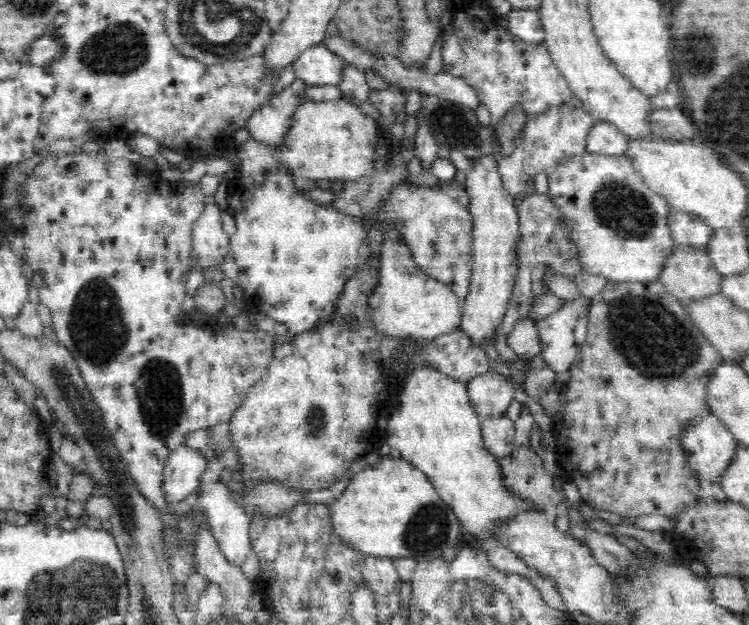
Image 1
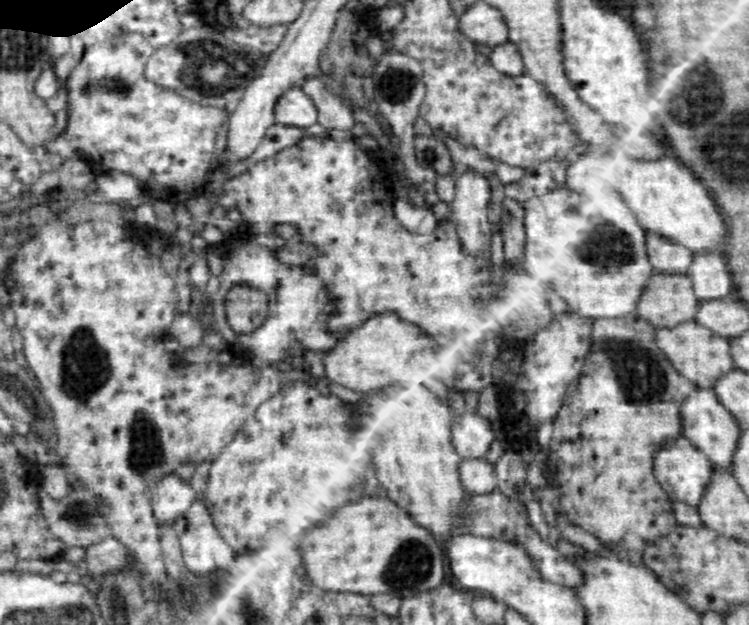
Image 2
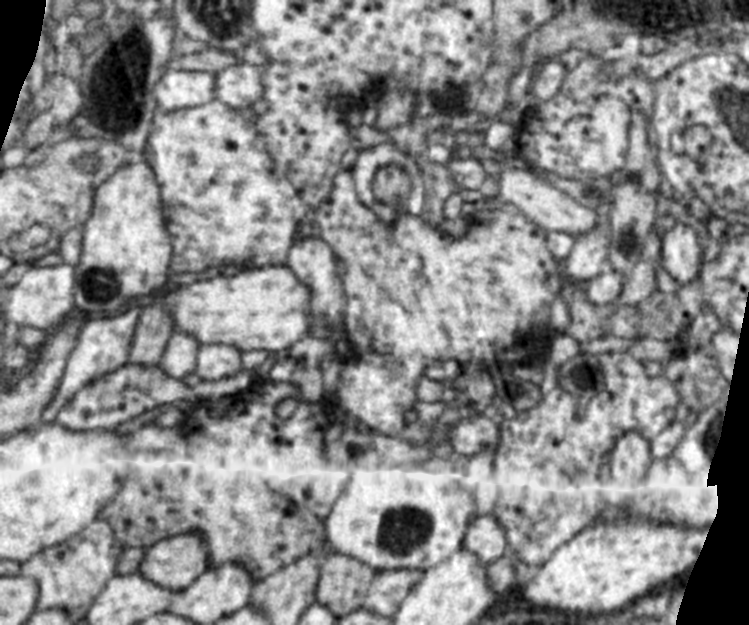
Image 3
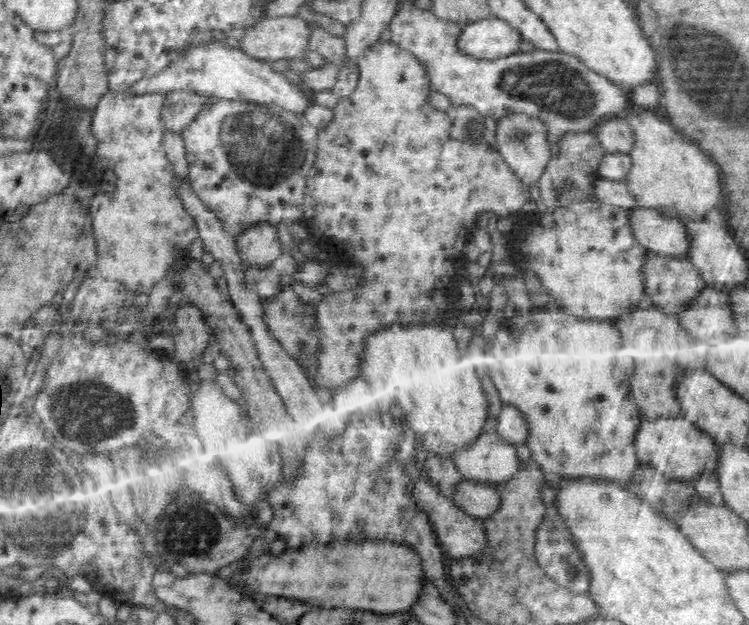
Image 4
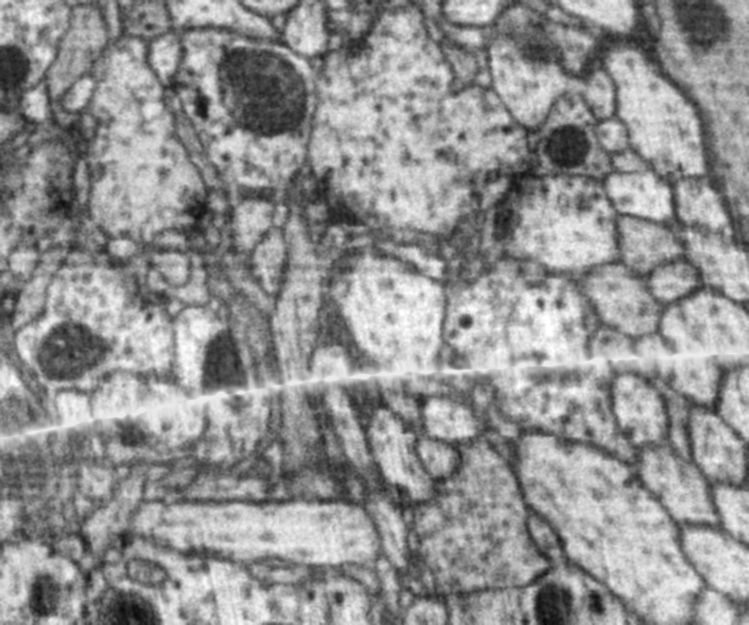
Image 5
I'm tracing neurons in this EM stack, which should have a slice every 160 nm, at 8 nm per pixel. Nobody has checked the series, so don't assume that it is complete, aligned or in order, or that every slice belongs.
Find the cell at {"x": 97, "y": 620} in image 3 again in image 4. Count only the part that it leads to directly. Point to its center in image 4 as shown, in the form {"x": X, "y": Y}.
{"x": 748, "y": 487}

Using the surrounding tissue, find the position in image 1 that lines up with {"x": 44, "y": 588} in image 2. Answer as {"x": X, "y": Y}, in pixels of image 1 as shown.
{"x": 60, "y": 549}

